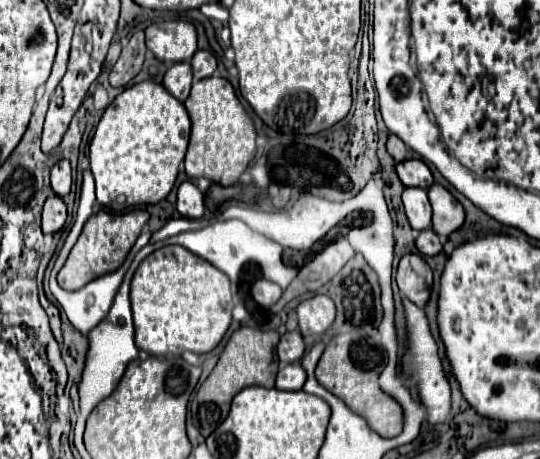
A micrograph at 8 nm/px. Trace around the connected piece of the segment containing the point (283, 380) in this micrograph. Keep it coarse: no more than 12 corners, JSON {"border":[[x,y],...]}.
{"border":[[301,363],[279,369],[275,387],[299,391],[305,383]]}

